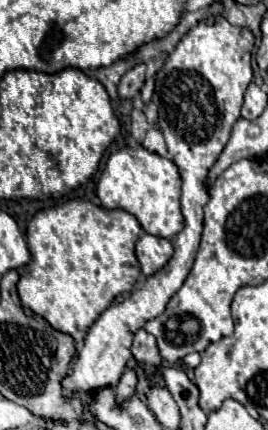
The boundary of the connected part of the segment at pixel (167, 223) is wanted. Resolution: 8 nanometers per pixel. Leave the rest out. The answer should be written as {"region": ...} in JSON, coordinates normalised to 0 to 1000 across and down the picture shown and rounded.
{"region":[[[459,342],[407,365],[362,426],[362,458],[384,486],[459,486],[526,519],[534,537],[556,547],[534,547],[504,570],[511,607],[541,644],[593,635],[593,626],[608,626],[646,593],[646,570],[631,565],[631,551],[660,547],[668,533],[683,533],[683,500],[668,472],[675,412],[660,384],[638,370],[556,356],[534,342]]]}

